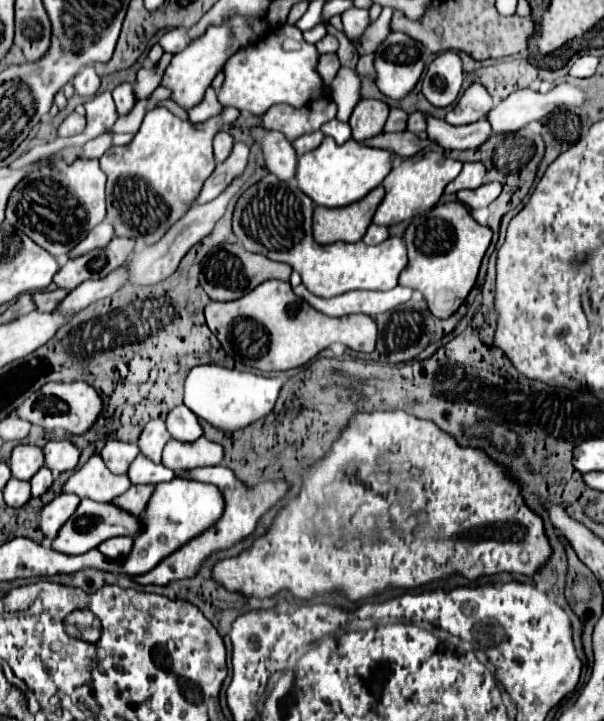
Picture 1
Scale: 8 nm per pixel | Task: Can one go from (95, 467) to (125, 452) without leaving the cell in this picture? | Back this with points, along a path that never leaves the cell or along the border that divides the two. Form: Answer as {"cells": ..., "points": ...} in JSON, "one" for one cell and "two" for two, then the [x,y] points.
{"cells":"two","points":[[100,455],[102,456],[104,463],[106,463],[106,467],[108,467],[108,469],[110,469],[112,473],[127,474]]}

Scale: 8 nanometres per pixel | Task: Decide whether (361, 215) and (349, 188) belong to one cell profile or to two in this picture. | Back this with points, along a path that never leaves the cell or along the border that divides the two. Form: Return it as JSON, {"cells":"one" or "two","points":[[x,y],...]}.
{"cells":"two","points":[[315,206],[327,208],[345,207],[363,199],[372,189],[382,184]]}

